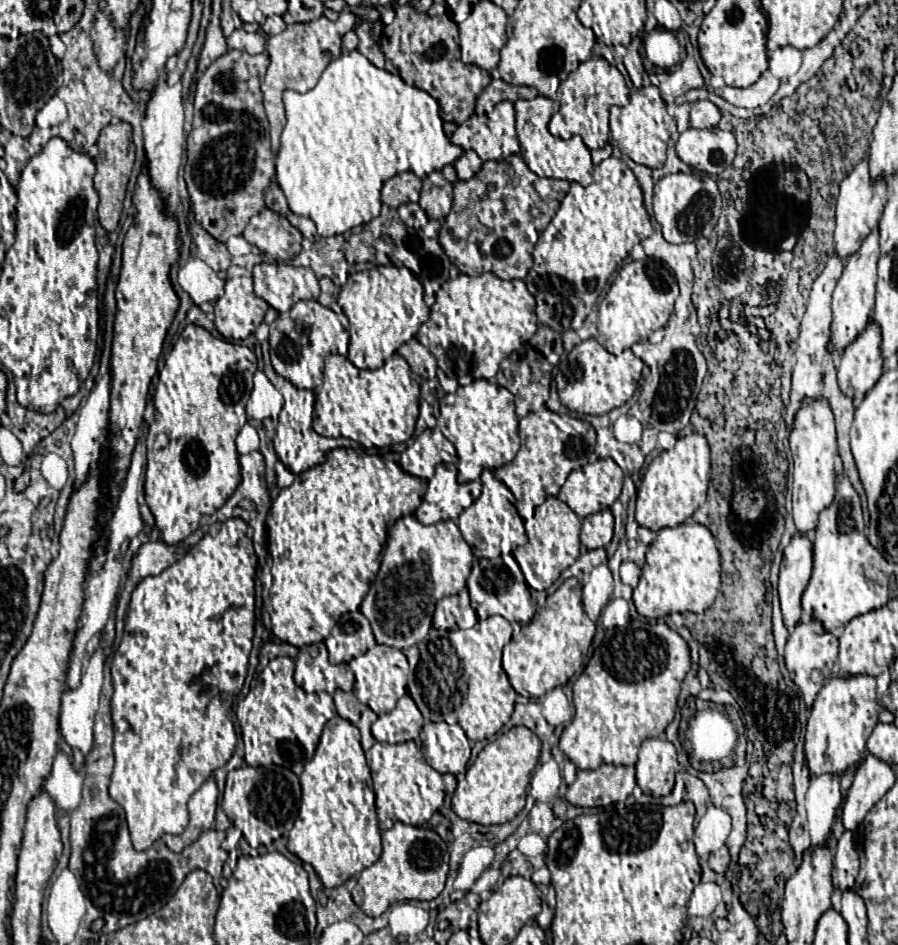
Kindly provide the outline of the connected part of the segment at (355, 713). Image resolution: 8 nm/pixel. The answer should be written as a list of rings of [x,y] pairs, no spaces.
[[[336,691],[334,693],[334,705],[340,717],[348,719],[350,723],[358,723],[360,719],[360,709],[358,709],[358,699],[354,693],[346,693],[346,691]]]

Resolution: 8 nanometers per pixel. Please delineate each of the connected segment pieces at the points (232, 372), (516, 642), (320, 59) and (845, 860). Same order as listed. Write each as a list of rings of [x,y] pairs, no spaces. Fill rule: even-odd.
[[[186,325],[174,343],[170,355],[166,357],[164,369],[158,373],[159,381],[154,393],[154,423],[148,429],[148,465],[144,479],[146,505],[154,515],[156,529],[162,543],[178,545],[190,533],[194,533],[204,515],[216,513],[228,497],[236,491],[242,481],[238,453],[234,439],[242,425],[246,423],[246,401],[252,391],[252,375],[256,371],[256,355],[244,347],[224,339],[214,337],[204,327]],[[158,433],[166,433],[170,443],[166,449],[154,449],[154,439]]]
[[[566,579],[546,605],[528,625],[512,622],[513,634],[510,643],[502,651],[502,667],[516,691],[526,689],[530,697],[538,699],[556,685],[564,685],[572,675],[582,671],[584,655],[594,638],[596,625],[588,619],[582,607],[582,585],[578,579]]]
[[[340,11],[340,17],[336,21],[328,21],[324,15],[316,19],[314,23],[296,23],[288,25],[282,33],[268,37],[268,55],[270,55],[270,67],[266,71],[264,83],[262,83],[262,93],[264,93],[264,109],[270,121],[270,137],[272,137],[272,151],[278,153],[278,143],[280,143],[280,133],[286,125],[286,115],[284,115],[284,103],[282,103],[282,93],[286,89],[294,91],[310,91],[326,65],[340,57],[340,43],[344,33],[356,27],[356,17],[350,11]]]
[[[846,831],[838,841],[838,849],[834,853],[834,867],[838,871],[838,889],[846,891],[846,887],[854,885],[858,875],[858,853],[854,849],[852,831]]]

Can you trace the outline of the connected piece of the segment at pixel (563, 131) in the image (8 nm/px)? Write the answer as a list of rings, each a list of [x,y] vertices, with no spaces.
[[[600,57],[600,59],[588,59],[588,61],[580,63],[578,71],[570,73],[570,77],[560,83],[556,95],[556,101],[559,101],[560,106],[559,110],[555,112],[551,118],[548,126],[549,131],[553,136],[564,140],[574,135],[580,135],[580,137],[584,139],[584,143],[586,143],[588,149],[604,147],[604,145],[608,143],[608,133],[610,133],[610,129],[608,129],[608,111],[610,111],[610,107],[613,105],[620,107],[628,105],[629,93],[630,90],[626,87],[626,81],[624,81],[622,73],[620,73],[614,65],[610,65],[610,63],[608,63],[606,59],[602,59],[602,57]]]

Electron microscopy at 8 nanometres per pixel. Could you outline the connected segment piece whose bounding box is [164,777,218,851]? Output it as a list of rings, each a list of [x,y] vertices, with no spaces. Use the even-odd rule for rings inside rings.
[[[208,777],[208,781],[188,801],[188,811],[190,811],[188,827],[180,835],[164,835],[164,843],[172,851],[182,851],[202,831],[212,829],[214,815],[216,815],[216,801],[218,801],[218,787],[216,787],[214,777]]]

